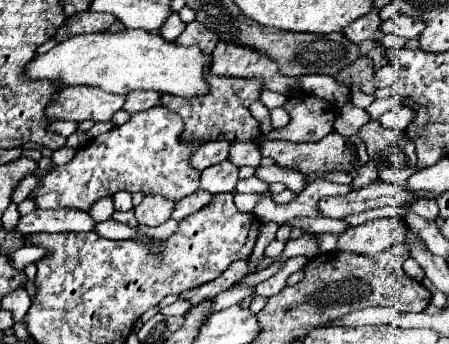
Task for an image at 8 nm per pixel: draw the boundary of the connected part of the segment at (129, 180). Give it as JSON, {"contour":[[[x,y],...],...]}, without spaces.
{"contour":[[[160,105],[138,111],[130,115],[128,123],[114,127],[78,149],[68,165],[46,173],[42,177],[42,185],[32,191],[32,197],[40,209],[68,207],[82,211],[88,211],[100,197],[112,197],[118,191],[142,191],[146,195],[162,195],[170,201],[178,201],[198,191],[200,177],[200,173],[188,165],[190,153],[198,143],[182,143],[182,129],[182,119]]]}

